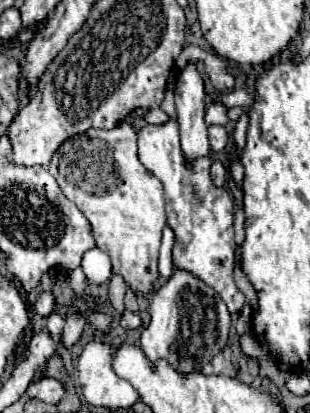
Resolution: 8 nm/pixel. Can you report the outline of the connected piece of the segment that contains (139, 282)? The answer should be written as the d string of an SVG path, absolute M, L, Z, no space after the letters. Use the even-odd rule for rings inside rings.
M122 123L110 131L106 129L88 129L66 139L52 161L46 167L54 175L60 191L70 199L90 221L96 247L102 249L112 261L112 273L120 273L124 281L134 289L136 295L150 293L158 281L158 249L162 239L162 229L166 225L164 215L164 191L158 177L150 175L146 167L138 161L136 155L136 133L132 125Z

